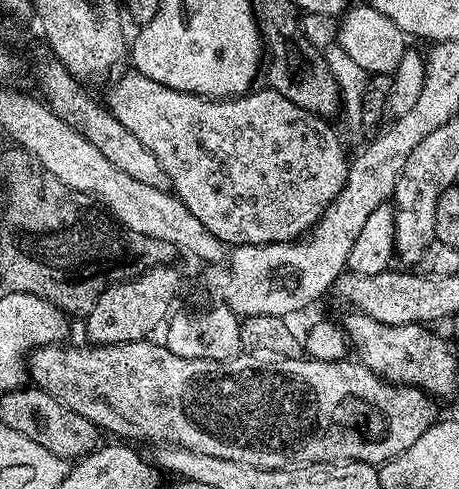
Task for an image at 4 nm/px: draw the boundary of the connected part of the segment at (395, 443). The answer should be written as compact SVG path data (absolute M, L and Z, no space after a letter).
M155 339L122 341L119 345L71 344L42 345L30 354L29 377L34 388L53 395L69 411L85 415L101 431L116 433L116 438L152 437L155 443L180 445L201 451L201 455L233 459L233 463L258 469L312 461L363 461L378 467L411 449L440 416L436 398L424 389L385 381L355 359L318 361L252 349L224 361L210 361L173 355Z

